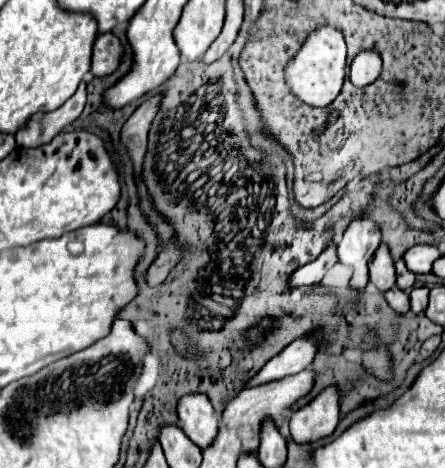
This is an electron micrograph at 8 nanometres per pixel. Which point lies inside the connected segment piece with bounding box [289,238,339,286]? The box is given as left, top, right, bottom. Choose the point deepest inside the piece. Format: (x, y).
(313, 273)

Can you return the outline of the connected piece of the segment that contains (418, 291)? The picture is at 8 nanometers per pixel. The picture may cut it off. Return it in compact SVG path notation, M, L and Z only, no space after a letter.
M413 288L409 292L411 296L411 312L419 314L427 308L427 298L429 298L429 288Z

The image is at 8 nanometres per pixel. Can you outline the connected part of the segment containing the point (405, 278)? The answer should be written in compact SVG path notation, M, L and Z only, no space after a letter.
M399 258L395 266L397 266L397 286L399 286L401 290L409 292L409 290L413 288L413 284L415 284L415 274L413 274L411 270L407 270L403 258Z

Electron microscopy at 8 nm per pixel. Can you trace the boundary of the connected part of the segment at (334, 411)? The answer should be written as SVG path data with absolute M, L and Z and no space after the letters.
M337 388L323 390L311 404L297 410L289 422L291 438L297 444L311 444L327 438L339 424L339 394Z

